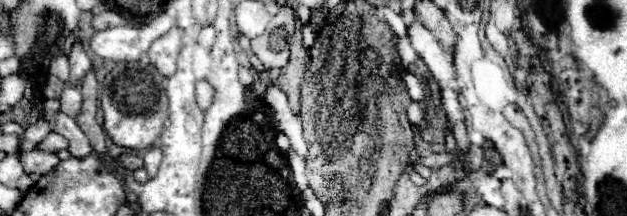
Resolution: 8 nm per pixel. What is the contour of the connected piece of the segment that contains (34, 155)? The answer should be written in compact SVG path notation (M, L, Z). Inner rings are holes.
M21 147L17 151L19 151L19 161L25 167L25 173L41 173L41 175L45 175L59 163L57 153L45 153L41 149L23 151Z

